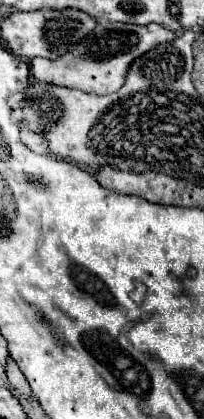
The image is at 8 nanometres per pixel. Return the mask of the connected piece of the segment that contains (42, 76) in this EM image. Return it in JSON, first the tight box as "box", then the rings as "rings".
{"box":[30,22,176,94],"rings":[[[102,22],[94,28],[94,32],[88,38],[84,38],[80,44],[74,44],[74,48],[66,56],[62,56],[58,60],[32,58],[30,60],[30,74],[42,82],[78,88],[82,92],[110,94],[110,92],[116,92],[124,84],[126,72],[128,72],[134,58],[138,58],[140,54],[148,52],[154,46],[170,42],[174,38],[176,38],[176,32],[170,32],[170,28],[162,28],[158,24],[134,26],[134,24]]]}

